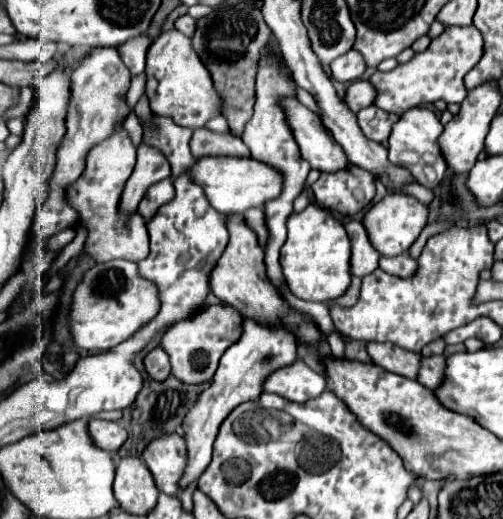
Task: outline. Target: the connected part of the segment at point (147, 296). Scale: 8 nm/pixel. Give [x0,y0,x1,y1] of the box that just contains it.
[70,260,160,350]

